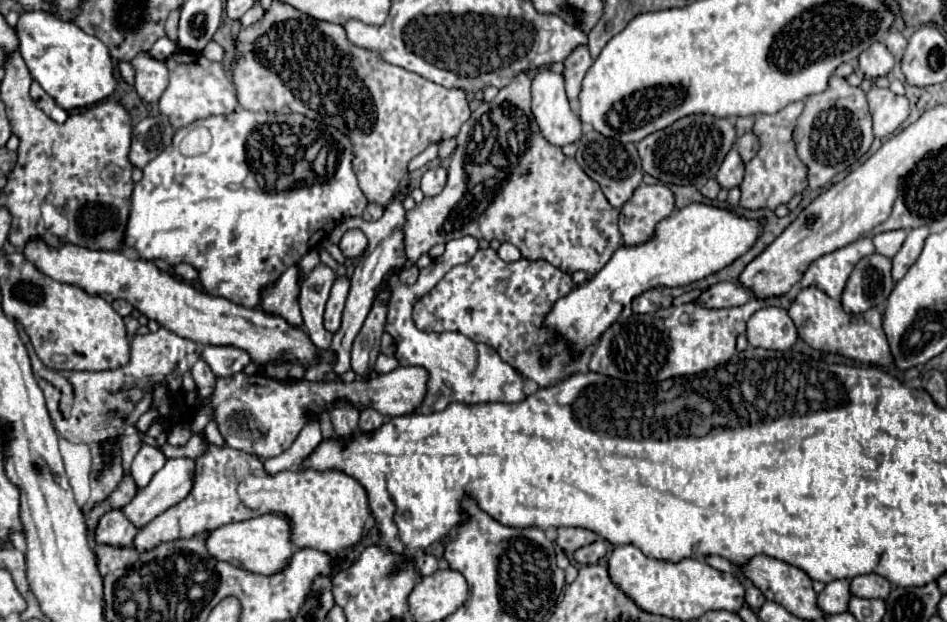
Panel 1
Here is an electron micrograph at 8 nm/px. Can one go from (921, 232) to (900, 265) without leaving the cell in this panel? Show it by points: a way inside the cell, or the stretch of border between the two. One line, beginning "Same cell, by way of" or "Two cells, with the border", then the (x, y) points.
Same cell, by way of (903, 256)

